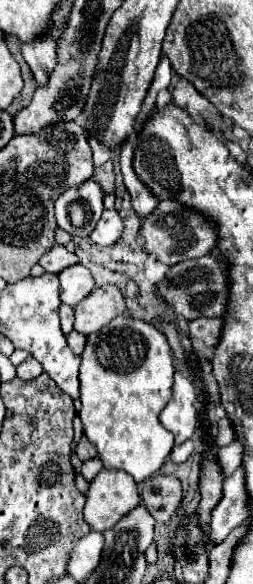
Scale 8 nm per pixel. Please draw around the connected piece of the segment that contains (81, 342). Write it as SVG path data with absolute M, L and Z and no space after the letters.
M71 331L71 333L67 335L67 343L69 343L69 347L73 349L73 353L77 353L77 355L81 355L81 353L83 353L83 347L85 347L85 341L87 341L87 337L85 337L83 333L77 333L77 331Z

